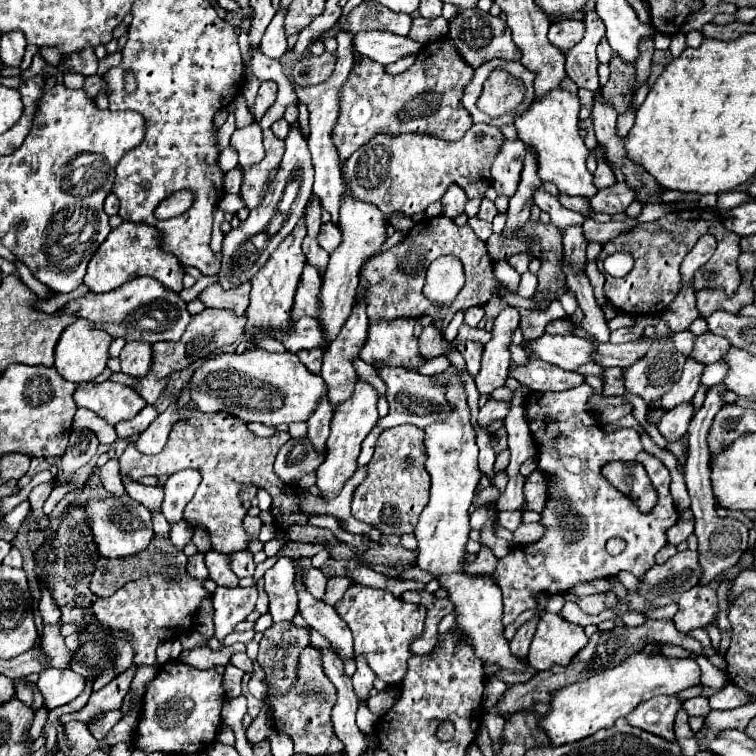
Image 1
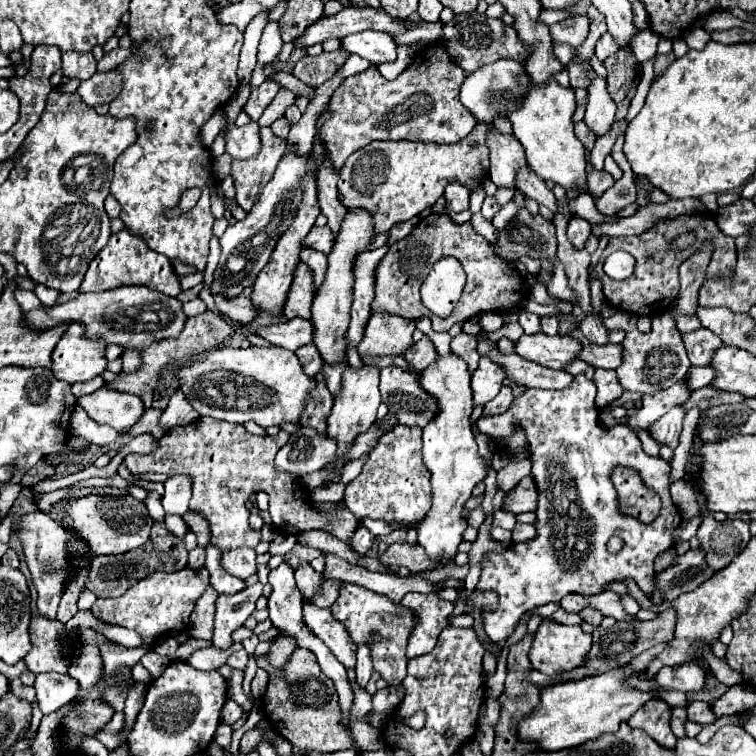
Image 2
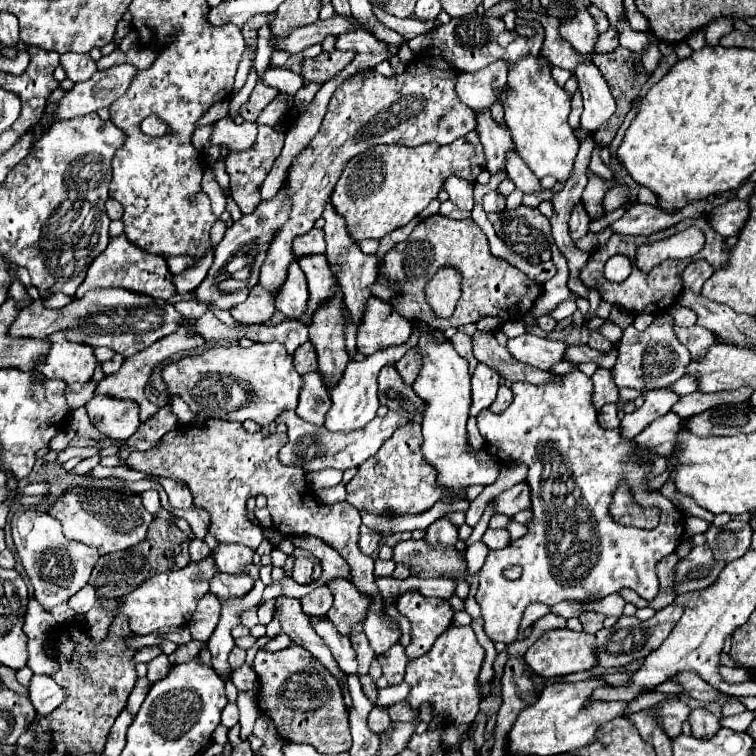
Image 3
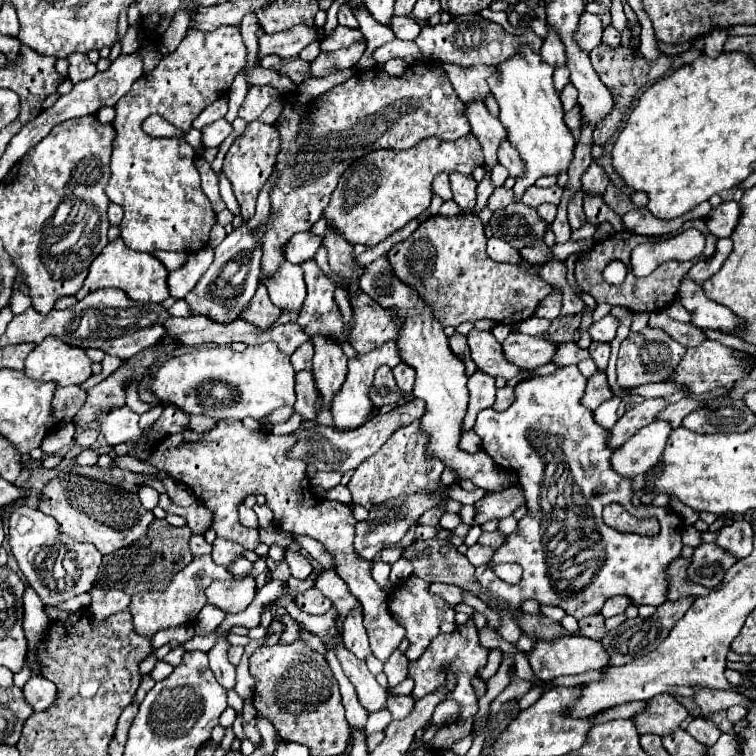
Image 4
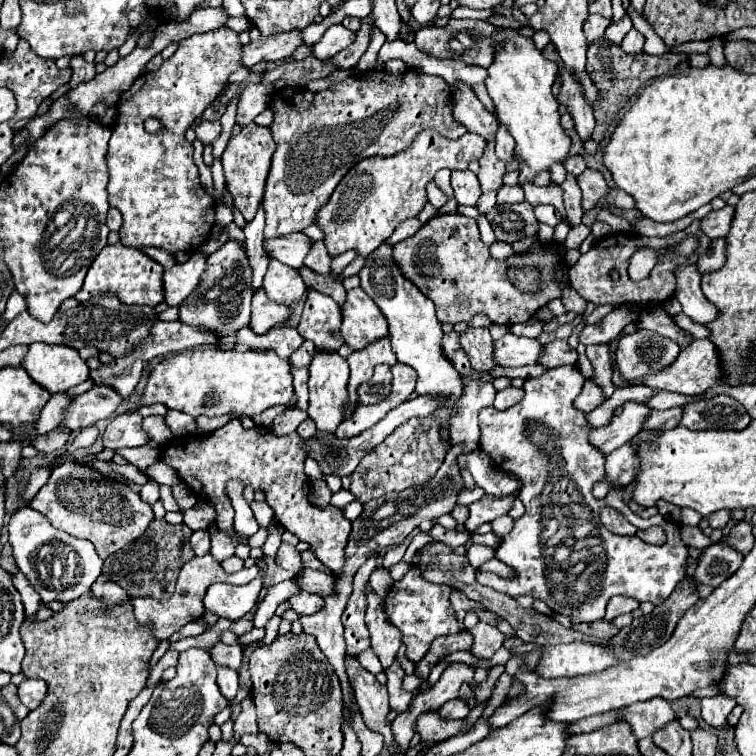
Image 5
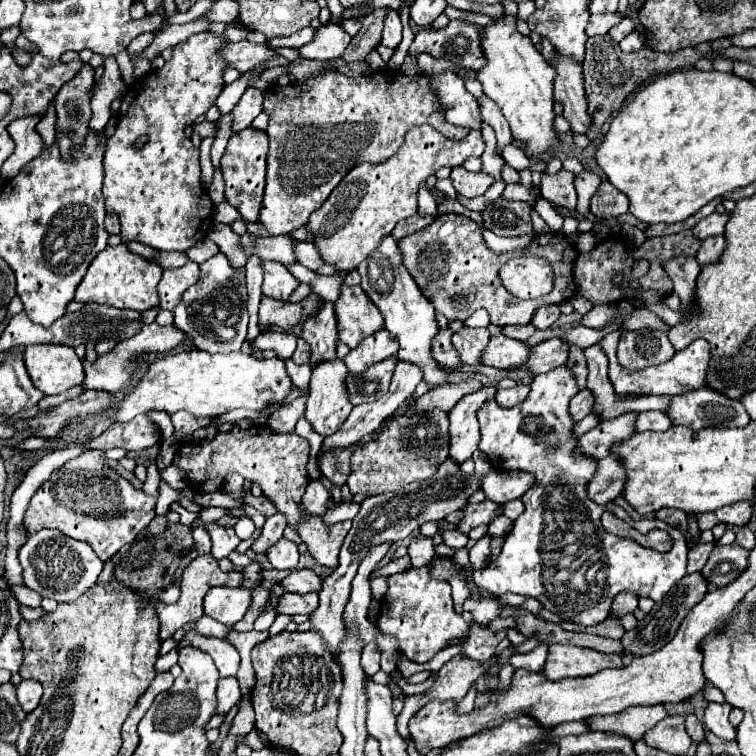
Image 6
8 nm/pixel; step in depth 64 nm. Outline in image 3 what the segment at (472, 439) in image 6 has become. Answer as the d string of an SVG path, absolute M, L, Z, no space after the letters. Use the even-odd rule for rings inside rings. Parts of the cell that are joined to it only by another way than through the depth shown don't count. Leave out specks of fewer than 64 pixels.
M480 366L472 374L472 406L470 416L478 416L480 410L488 408L496 400L500 374L494 370L488 370L488 366Z

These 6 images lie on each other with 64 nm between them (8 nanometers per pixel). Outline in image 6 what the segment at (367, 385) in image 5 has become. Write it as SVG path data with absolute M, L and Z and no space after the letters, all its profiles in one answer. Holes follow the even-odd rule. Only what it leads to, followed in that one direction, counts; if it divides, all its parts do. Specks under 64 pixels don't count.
M392 356L372 364L360 376L354 376L348 372L346 390L348 390L350 402L356 406L356 404L366 404L366 402L374 402L382 398L390 386L396 362L398 362L398 356Z

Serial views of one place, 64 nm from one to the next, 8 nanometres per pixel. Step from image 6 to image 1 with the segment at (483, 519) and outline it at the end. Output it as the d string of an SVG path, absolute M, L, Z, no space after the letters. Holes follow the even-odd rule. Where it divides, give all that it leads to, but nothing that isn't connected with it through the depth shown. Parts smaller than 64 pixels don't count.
M532 472L530 476L526 476L522 510L544 510L544 478L540 478L540 472Z

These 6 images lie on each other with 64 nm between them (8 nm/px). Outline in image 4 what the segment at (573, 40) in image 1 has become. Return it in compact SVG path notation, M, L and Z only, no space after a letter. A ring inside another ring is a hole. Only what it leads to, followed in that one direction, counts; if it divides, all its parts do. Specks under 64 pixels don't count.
M588 12L582 14L580 18L580 26L578 26L578 32L576 32L576 40L580 42L580 48L590 52L596 44L600 44L602 40L602 20L598 16L592 16Z

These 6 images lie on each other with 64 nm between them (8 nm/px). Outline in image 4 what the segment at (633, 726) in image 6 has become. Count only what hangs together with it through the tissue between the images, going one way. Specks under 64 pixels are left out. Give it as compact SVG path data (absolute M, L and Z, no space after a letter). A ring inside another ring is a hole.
M658 694L646 700L646 710L636 714L632 720L638 734L670 734L688 716L688 710L674 700L674 696Z

